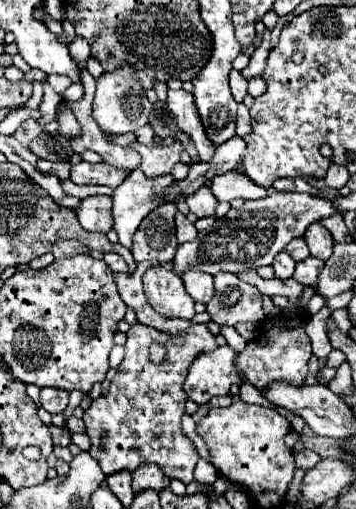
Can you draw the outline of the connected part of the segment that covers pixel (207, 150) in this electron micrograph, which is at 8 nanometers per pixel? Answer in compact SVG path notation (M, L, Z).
M167 89L167 107L173 113L179 129L185 131L193 139L201 161L209 161L211 155L215 153L215 145L211 145L211 141L205 135L205 129L201 125L199 113L195 109L193 95L183 91L183 89L179 89L179 91Z

